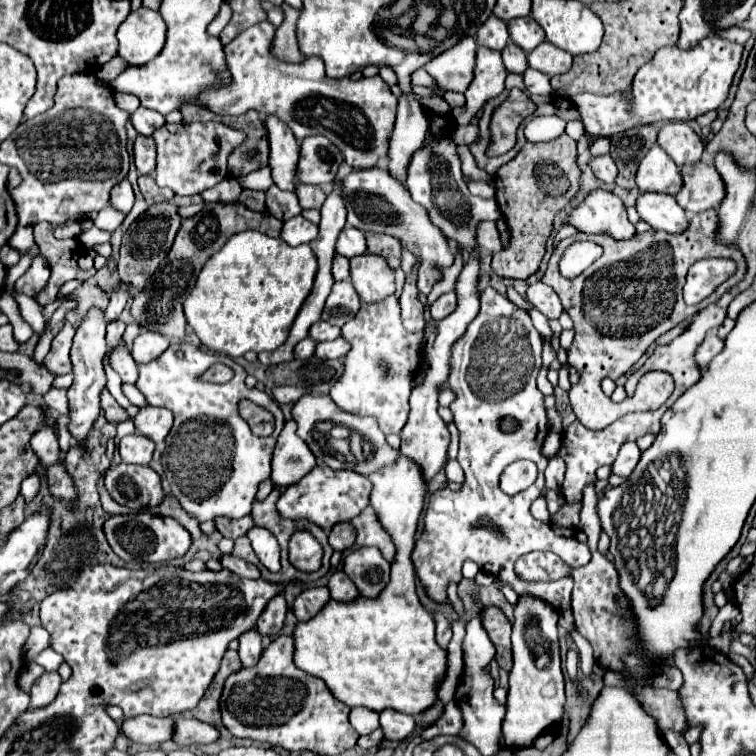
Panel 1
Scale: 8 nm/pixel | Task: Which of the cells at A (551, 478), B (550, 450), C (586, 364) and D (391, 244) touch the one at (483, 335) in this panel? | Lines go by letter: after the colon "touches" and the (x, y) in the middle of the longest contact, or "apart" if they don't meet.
A: touches (544, 472)
B: touches (542, 446)
C: apart
D: apart

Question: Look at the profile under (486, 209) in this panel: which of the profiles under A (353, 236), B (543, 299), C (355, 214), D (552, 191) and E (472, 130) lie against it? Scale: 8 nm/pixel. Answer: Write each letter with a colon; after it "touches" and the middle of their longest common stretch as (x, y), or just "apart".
A: apart
B: apart
C: touches (428, 214)
D: touches (498, 206)
E: touches (453, 139)

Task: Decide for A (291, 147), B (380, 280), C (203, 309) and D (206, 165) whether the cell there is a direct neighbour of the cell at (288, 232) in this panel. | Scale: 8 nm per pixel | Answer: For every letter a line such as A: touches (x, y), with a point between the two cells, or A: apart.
A: apart
B: apart
C: touches (292, 245)
D: apart

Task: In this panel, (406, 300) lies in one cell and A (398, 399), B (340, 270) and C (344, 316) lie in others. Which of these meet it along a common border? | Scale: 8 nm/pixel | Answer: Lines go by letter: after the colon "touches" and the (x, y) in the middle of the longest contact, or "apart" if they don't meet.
A: touches (402, 322)
B: apart
C: apart

